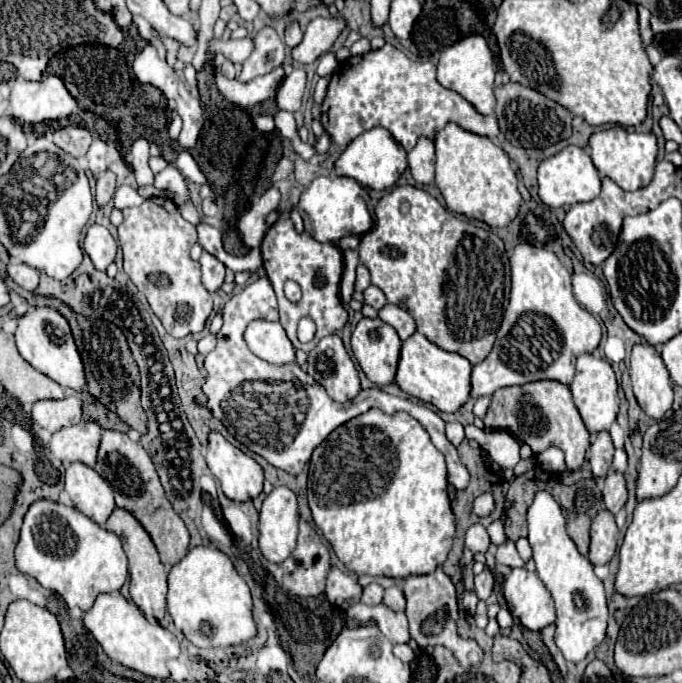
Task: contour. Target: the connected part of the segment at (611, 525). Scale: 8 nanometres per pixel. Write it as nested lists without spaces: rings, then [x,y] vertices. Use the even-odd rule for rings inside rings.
[[[601,510],[591,526],[591,548],[589,562],[593,566],[607,564],[617,550],[617,524],[609,510]]]

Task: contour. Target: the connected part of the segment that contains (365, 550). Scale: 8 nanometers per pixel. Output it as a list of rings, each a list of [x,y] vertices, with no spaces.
[[[373,408],[349,422],[345,422],[343,426],[339,426],[337,430],[333,430],[329,434],[329,438],[319,444],[311,456],[309,462],[309,486],[307,486],[307,500],[309,500],[309,508],[313,512],[313,520],[319,526],[319,530],[323,532],[323,536],[329,540],[329,544],[333,546],[333,552],[337,554],[337,558],[355,574],[367,574],[367,576],[389,576],[393,580],[403,580],[407,576],[421,576],[421,574],[431,574],[437,566],[441,566],[447,560],[447,554],[451,550],[451,540],[455,534],[455,516],[451,512],[451,502],[449,502],[449,494],[447,494],[447,468],[445,468],[445,456],[433,446],[429,434],[425,432],[425,428],[409,414],[405,412],[397,412],[393,416],[383,414],[381,410]]]

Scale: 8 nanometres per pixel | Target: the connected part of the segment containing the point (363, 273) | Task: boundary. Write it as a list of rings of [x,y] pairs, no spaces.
[[[359,264],[359,266],[357,266],[357,282],[355,282],[355,290],[363,292],[369,284],[371,284],[371,274],[369,274],[369,270],[367,270],[363,264]]]

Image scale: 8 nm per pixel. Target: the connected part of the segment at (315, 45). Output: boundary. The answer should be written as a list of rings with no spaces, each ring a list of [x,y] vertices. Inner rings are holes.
[[[329,16],[329,18],[315,18],[309,22],[303,42],[293,48],[291,56],[299,64],[311,64],[315,62],[321,54],[329,52],[333,48],[335,40],[339,34],[345,30],[345,18],[343,16]]]

